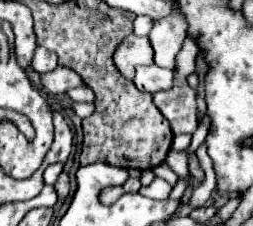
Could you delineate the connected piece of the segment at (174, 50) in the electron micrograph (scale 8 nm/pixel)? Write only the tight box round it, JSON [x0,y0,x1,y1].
[148,19,184,69]

